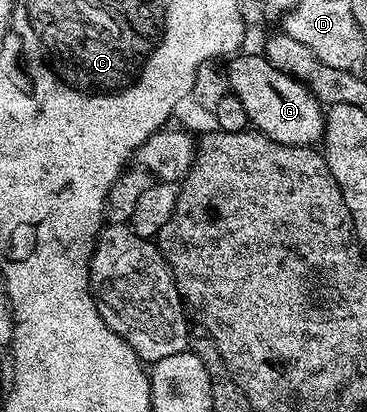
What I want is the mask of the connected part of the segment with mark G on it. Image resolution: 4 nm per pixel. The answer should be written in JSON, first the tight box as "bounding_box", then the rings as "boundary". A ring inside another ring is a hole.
{"bounding_box":[226,52,325,147],"boundary":[[[239,52],[226,63],[230,93],[245,104],[247,121],[260,134],[269,136],[281,144],[314,147],[322,139],[325,121],[324,107],[312,96],[304,82],[273,68],[262,53],[243,54]]]}

